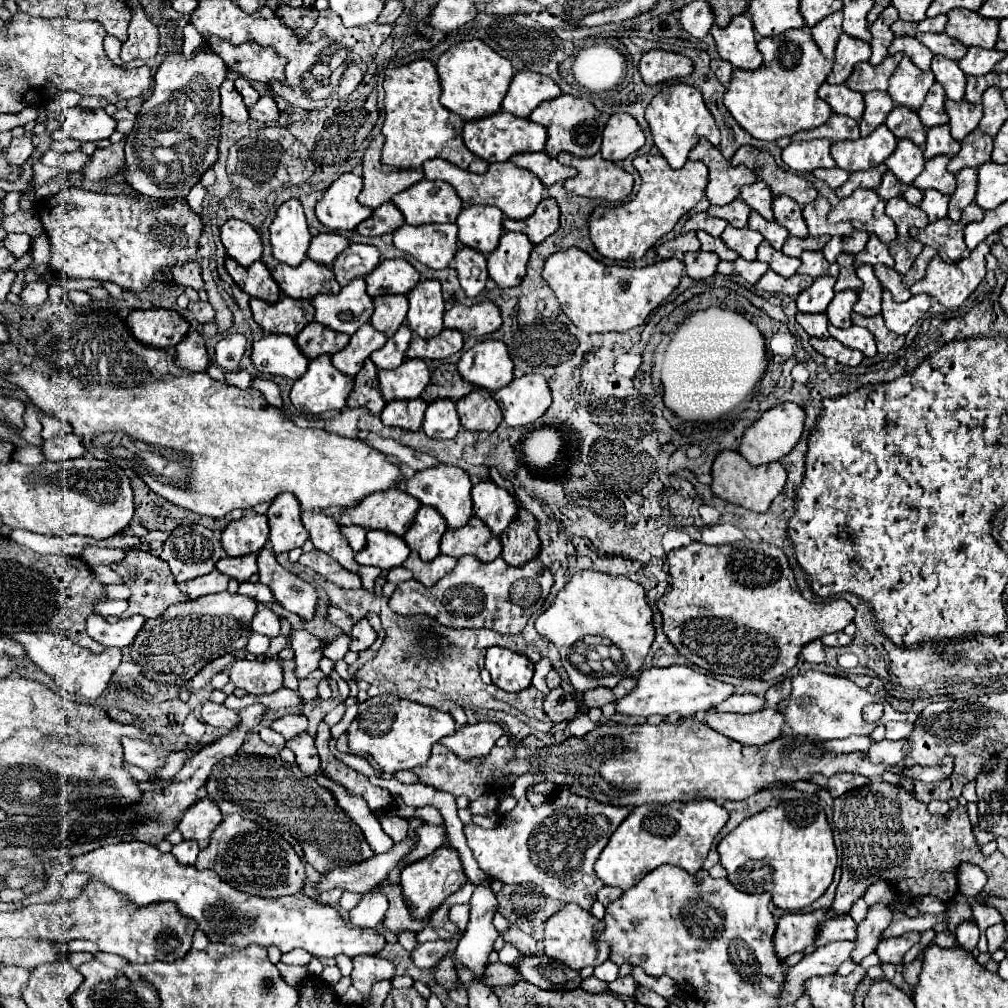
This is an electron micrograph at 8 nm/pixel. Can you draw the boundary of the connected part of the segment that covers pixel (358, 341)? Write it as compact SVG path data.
M363 324L363 326L351 336L349 344L347 344L341 352L337 352L337 354L331 356L333 366L335 366L337 370L341 370L343 374L347 374L347 376L355 376L355 374L361 370L365 358L367 358L373 350L383 348L385 342L387 342L387 336L385 336L385 334L381 334L379 330L375 330L371 324Z

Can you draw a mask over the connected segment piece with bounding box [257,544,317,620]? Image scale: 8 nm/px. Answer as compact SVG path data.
M269 544L259 550L259 582L267 584L273 590L275 600L289 612L299 614L305 620L311 620L315 614L317 592L313 586L303 582L299 576L285 570L275 558Z

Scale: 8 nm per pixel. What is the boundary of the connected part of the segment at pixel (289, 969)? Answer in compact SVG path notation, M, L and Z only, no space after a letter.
M277 962L277 968L279 968L283 980L291 986L299 986L307 978L307 968L305 966L289 966L289 964L283 964L283 962Z

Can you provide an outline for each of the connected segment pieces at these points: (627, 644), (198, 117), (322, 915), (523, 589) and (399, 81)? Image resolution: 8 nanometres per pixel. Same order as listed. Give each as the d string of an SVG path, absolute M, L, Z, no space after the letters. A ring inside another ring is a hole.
M581 570L571 576L569 584L559 590L551 606L535 620L535 628L541 636L547 636L559 650L563 668L569 674L575 690L587 692L597 686L615 686L621 678L633 676L643 666L649 646L655 638L655 628L651 624L651 608L645 600L645 590L641 584L613 574L601 574L593 570ZM585 636L603 636L615 644L621 654L625 668L605 668L603 660L591 658L587 646L581 642Z
M171 48L155 74L155 88L153 94L143 102L141 112L135 118L133 132L125 138L125 156L127 156L127 182L141 194L153 196L157 200L183 200L193 184L203 176L203 172L217 160L217 144L219 144L219 86L225 80L227 66L221 58L213 52L199 52L195 50L191 60L185 60L181 52ZM163 132L177 132L181 134L181 142L175 146L161 146L157 140Z
M143 842L101 846L89 854L75 856L73 870L89 874L95 882L105 882L135 906L173 902L181 914L197 922L199 930L203 930L209 940L231 942L233 948L245 948L249 944L275 944L281 952L303 948L317 958L335 958L337 954L347 954L353 958L359 954L377 954L385 944L385 938L375 930L345 926L335 908L323 906L303 892L281 898L251 896L241 890L233 890L233 886L217 878L213 870L183 866L173 854L163 854L155 846Z
M463 556L457 560L453 572L441 578L433 588L425 588L417 580L399 583L389 599L389 606L402 616L427 614L447 628L491 628L503 636L517 636L537 610L533 602L543 602L551 584L551 572L537 558L513 568L507 566L503 558L481 562L473 556Z
M417 60L399 68L385 70L385 146L381 162L395 168L419 168L425 160L443 158L463 170L485 174L489 162L477 158L463 142L463 118L449 112L439 102L441 84L429 60Z

